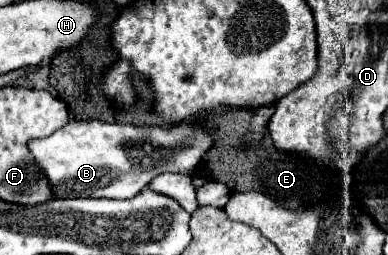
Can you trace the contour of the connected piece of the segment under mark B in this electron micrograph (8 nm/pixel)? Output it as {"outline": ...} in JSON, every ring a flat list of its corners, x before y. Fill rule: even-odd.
{"outline":[[210,119,182,121,170,127,70,121,50,137,30,141,28,149,48,175,56,197,128,199,140,193,160,173,190,175,214,143,212,129,214,123]]}

